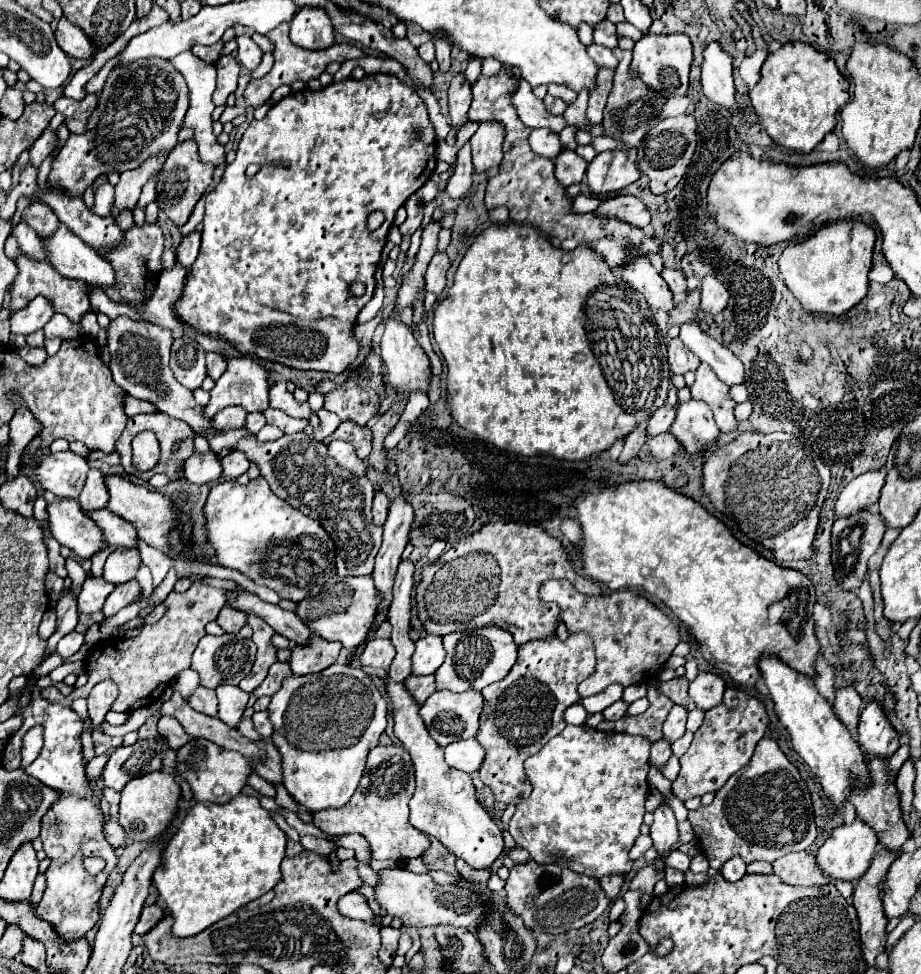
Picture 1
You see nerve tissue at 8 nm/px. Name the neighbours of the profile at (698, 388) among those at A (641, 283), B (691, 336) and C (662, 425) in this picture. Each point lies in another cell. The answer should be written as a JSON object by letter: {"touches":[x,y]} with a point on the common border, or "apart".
{"A":"apart","B":{"touches":[716,374]},"C":"apart"}

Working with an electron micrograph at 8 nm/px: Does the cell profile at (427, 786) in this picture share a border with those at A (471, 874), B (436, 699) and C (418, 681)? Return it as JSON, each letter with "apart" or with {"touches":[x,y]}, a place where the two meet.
{"A":{"touches":[471,866]},"B":{"touches":[427,729]},"C":{"touches":[411,694]}}

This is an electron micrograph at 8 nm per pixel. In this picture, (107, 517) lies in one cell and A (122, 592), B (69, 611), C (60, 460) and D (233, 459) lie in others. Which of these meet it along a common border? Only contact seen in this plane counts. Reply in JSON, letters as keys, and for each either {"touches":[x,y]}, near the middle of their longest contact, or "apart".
{"A":"apart","B":"apart","C":"apart","D":"apart"}

